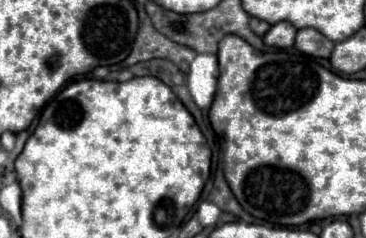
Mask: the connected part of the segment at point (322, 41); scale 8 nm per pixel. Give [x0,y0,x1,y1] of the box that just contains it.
[294,29,334,57]

